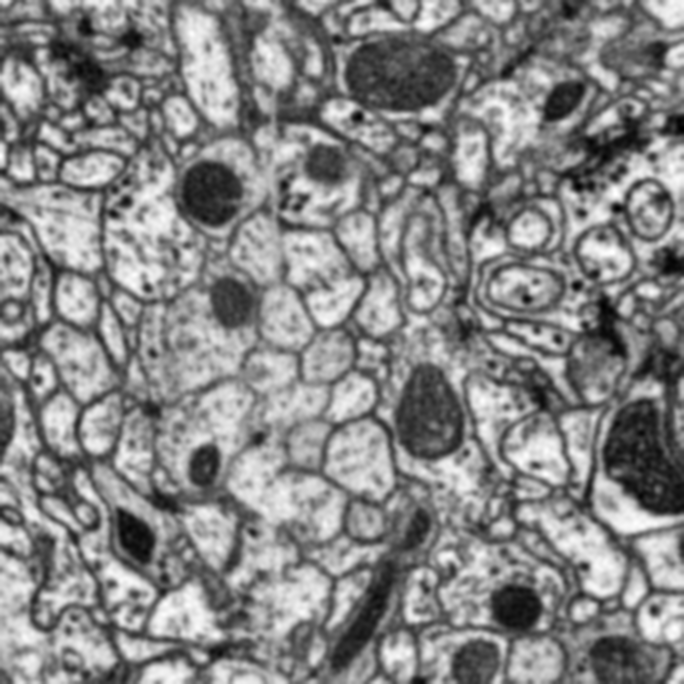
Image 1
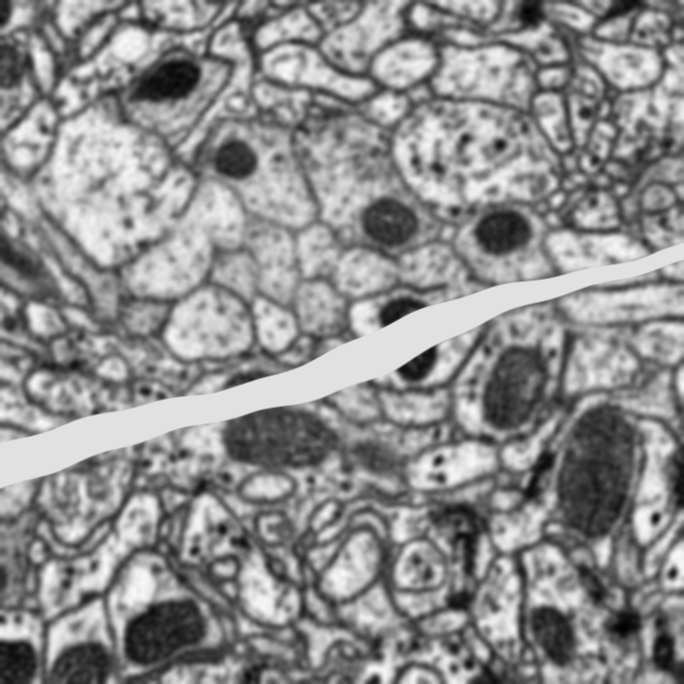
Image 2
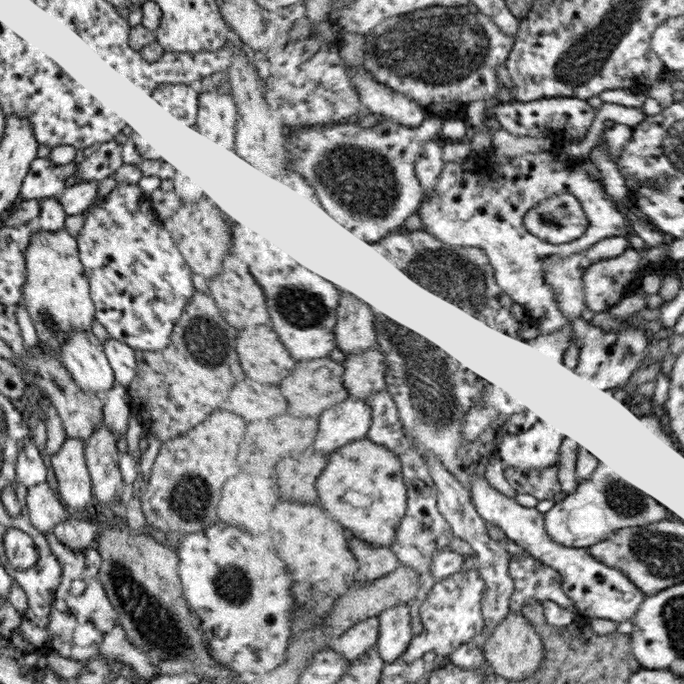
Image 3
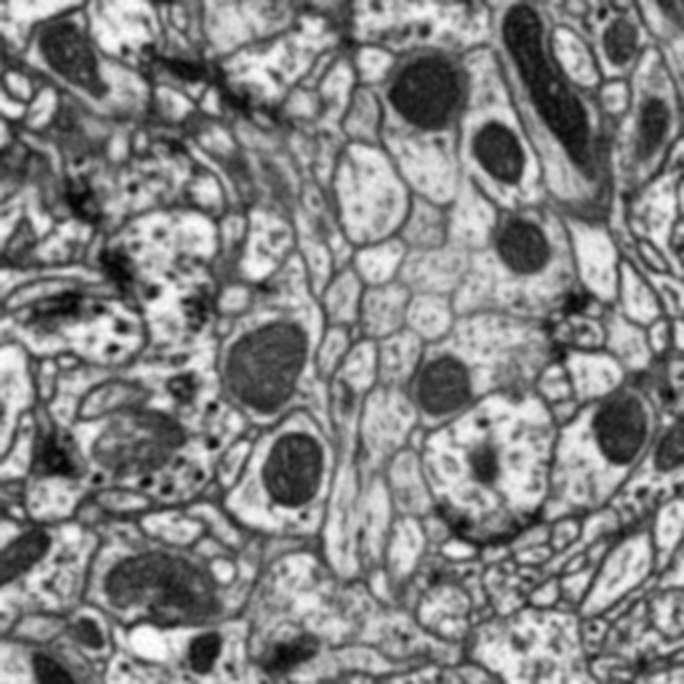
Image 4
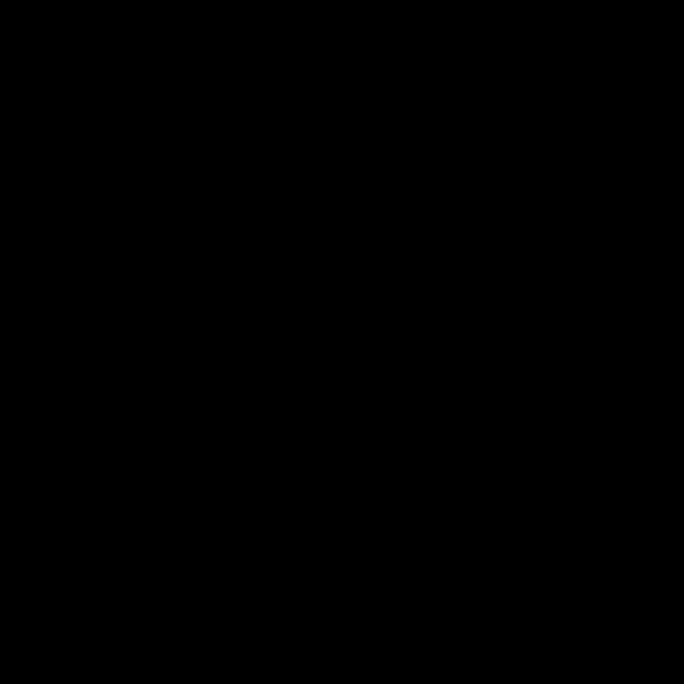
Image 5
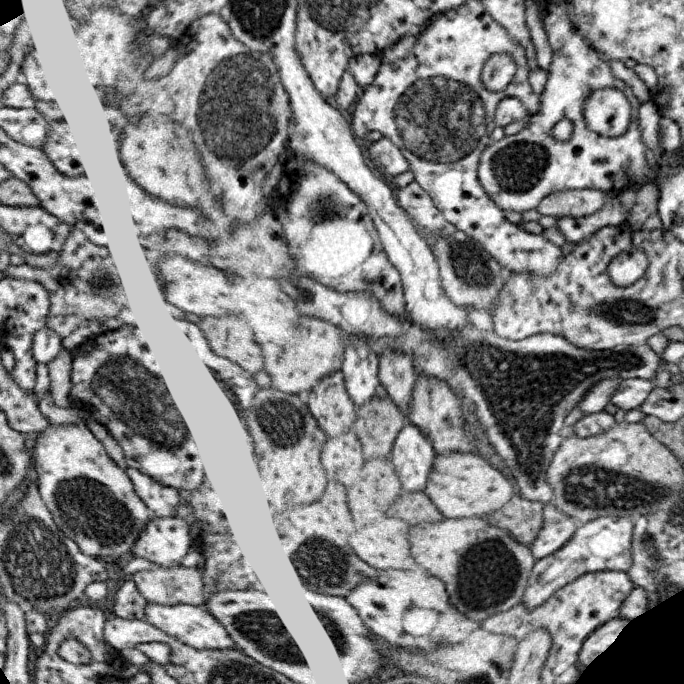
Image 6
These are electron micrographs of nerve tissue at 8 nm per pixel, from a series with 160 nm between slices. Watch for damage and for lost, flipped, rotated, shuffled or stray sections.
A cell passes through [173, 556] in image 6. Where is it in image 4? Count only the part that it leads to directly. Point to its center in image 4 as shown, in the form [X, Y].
[597, 374]

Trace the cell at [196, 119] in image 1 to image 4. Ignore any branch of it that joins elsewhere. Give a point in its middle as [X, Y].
[444, 609]

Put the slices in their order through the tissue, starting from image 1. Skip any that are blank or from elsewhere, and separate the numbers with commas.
1, 2, 3, 4, 6

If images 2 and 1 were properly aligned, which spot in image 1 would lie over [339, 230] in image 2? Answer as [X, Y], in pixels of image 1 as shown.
[244, 362]

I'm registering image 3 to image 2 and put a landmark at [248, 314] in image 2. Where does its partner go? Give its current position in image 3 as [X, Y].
[341, 439]

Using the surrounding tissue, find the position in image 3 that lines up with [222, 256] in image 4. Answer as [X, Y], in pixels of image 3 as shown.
[496, 410]

